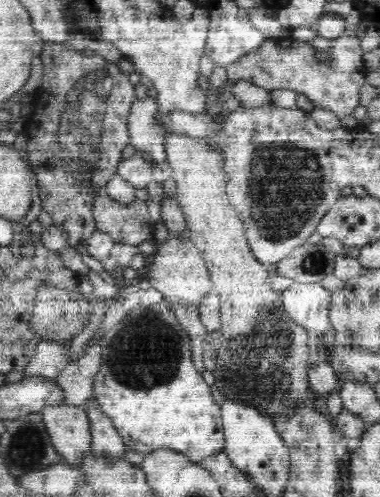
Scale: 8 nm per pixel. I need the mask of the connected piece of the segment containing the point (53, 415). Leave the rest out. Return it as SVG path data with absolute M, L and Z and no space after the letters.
M49 405L40 411L44 426L57 453L67 466L79 468L91 451L92 435L83 405Z

